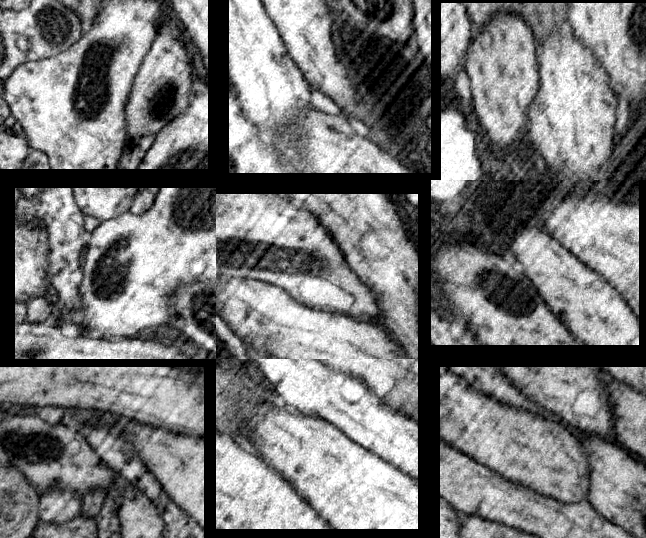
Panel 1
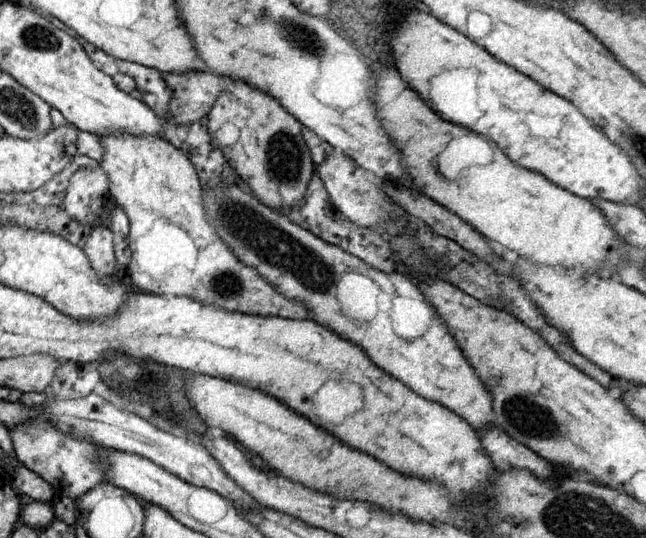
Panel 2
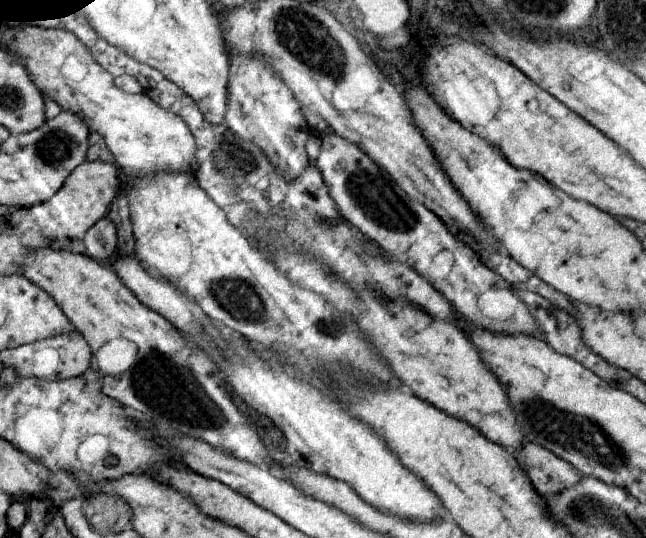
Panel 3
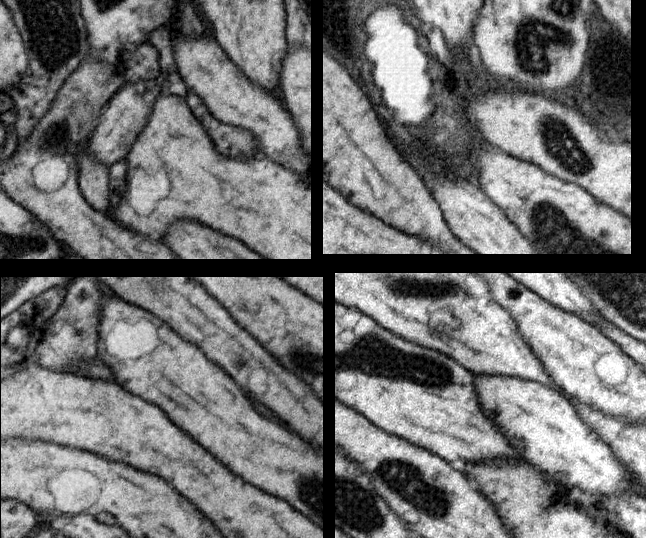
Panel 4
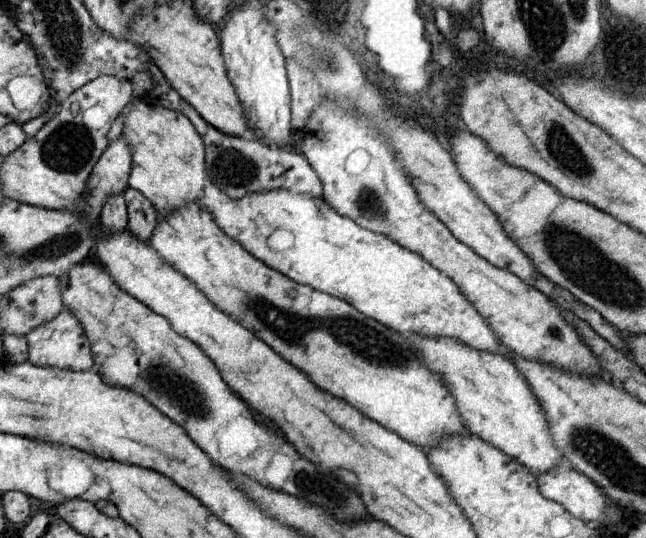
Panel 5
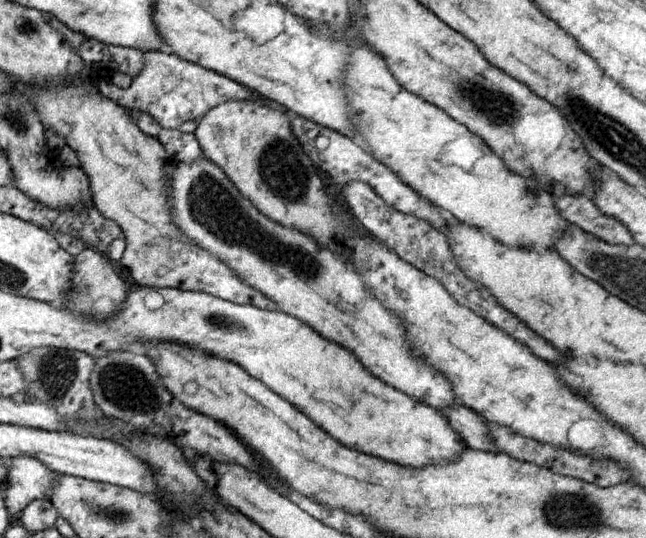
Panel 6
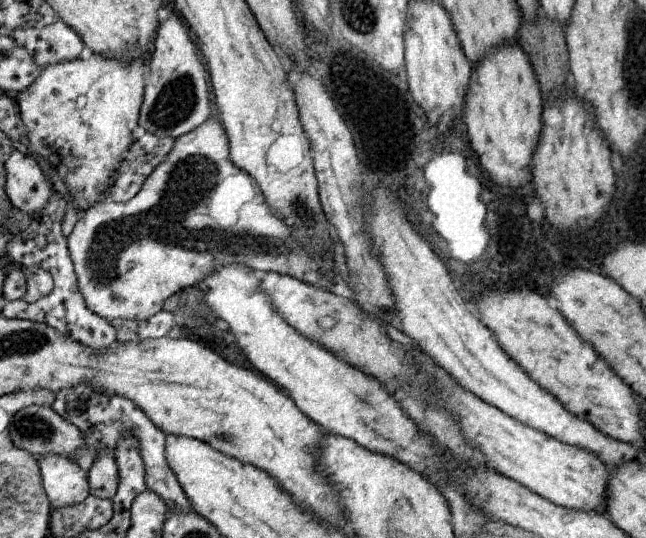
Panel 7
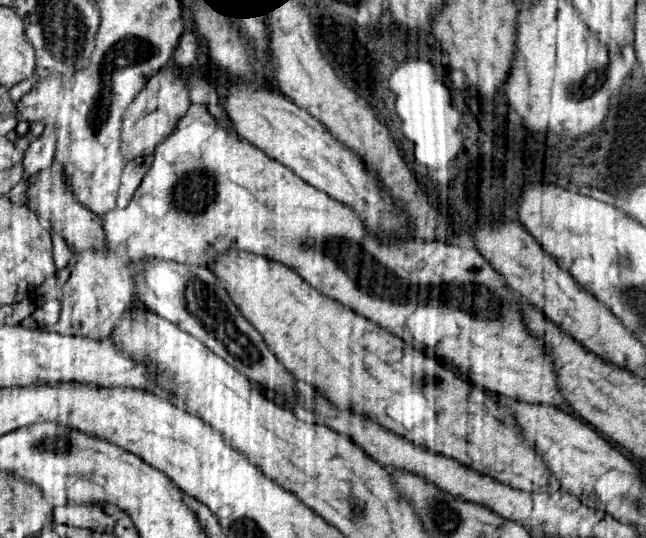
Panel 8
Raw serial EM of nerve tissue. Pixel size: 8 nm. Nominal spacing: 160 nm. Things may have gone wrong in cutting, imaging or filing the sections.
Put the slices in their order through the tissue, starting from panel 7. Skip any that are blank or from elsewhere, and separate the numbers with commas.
7, 1, 8, 4, 5, 3, 2, 6

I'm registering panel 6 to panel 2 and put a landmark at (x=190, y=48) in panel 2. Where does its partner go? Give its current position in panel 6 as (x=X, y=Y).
(x=191, y=45)

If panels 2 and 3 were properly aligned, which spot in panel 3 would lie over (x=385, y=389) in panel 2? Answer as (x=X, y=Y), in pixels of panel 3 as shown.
(x=381, y=391)

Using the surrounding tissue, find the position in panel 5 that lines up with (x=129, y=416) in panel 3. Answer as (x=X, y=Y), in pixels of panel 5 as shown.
(x=127, y=414)

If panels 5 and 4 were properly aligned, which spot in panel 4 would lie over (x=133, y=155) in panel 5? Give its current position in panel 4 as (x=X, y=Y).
(x=115, y=143)

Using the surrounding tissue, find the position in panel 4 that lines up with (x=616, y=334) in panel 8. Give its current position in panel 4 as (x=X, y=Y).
(x=623, y=329)

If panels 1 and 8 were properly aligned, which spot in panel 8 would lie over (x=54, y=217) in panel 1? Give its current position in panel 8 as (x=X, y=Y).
(x=34, y=211)

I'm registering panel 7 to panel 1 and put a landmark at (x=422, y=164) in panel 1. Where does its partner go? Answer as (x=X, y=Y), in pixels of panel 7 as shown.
(x=408, y=171)

